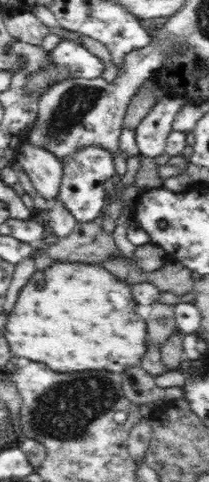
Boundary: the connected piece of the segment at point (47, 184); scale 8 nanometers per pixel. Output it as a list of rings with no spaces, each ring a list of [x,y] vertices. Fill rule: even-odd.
[[[22,140],[17,147],[16,161],[43,199],[50,202],[57,198],[63,179],[63,165],[56,154],[45,146]]]

